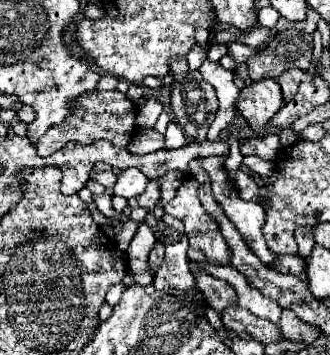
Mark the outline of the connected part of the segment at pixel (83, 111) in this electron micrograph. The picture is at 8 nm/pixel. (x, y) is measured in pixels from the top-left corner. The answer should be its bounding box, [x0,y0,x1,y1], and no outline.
[35,89,137,157]

